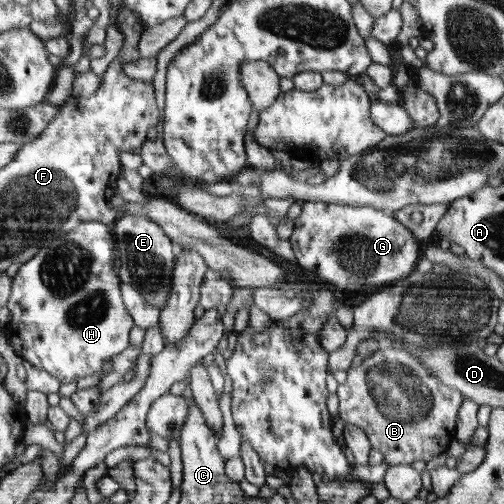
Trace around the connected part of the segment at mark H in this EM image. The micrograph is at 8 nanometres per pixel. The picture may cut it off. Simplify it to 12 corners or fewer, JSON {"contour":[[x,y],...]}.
{"contour":[[106,224],[22,263],[5,332],[61,383],[134,326]]}

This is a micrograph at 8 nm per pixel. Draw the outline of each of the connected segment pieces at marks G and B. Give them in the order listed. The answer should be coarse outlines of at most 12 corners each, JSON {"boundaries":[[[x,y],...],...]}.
{"boundaries":[[[304,201],[288,240],[338,290],[389,286],[418,240],[372,207]],[[382,347],[337,388],[390,465],[454,440],[462,392]]]}

